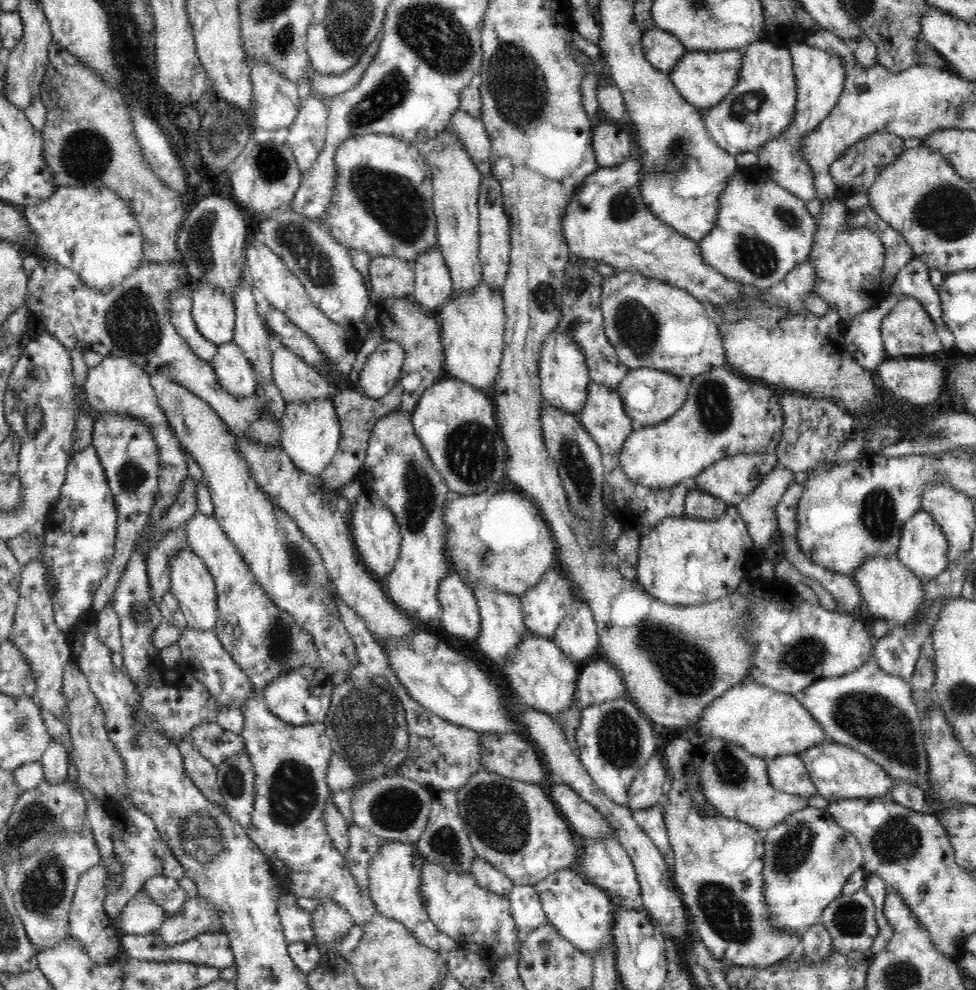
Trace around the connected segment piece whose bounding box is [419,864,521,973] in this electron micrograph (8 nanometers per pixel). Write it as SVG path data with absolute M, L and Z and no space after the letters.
M425 864L421 870L421 896L426 913L440 932L451 937L459 947L478 954L495 973L498 959L519 958L521 949L518 927L510 913L510 901L486 888L480 888L472 874L459 874L439 864Z

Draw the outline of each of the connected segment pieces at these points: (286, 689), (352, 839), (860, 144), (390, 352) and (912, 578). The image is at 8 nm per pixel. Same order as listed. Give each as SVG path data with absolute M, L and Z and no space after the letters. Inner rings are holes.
M298 667L283 672L283 675L272 679L263 689L265 702L272 714L285 723L294 726L311 725L323 723L329 712L332 701L332 690L334 690L334 678L328 675L323 668L310 670L310 667ZM309 696L318 696L322 703L322 710L318 715L310 715L306 712L305 702Z
M352 824L349 827L349 847L343 854L345 865L354 877L360 892L366 891L366 876L370 858L378 852L382 839L364 830L361 826Z
M878 131L848 147L844 154L831 164L829 171L833 181L846 196L867 193L880 172L886 168L887 164L896 160L905 148L904 139L888 131Z
M395 340L383 341L374 349L359 373L364 396L382 398L394 388L404 364L403 346Z
M876 555L854 572L854 580L860 587L863 604L868 606L870 614L876 618L887 620L889 626L917 623L921 620L919 608L925 597L925 585L897 558Z

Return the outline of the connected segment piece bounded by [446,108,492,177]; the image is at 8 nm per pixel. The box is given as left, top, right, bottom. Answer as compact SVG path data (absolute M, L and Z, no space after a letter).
M459 108L448 121L446 131L463 142L465 151L471 156L472 162L483 177L492 175L491 138L481 119L474 118Z

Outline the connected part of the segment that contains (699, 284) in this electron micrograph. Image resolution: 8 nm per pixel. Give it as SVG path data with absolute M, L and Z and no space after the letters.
M636 144L632 146L632 156L634 158L628 158L622 164L608 168L600 167L591 172L581 184L580 191L576 190L576 194L572 196L565 208L564 222L562 222L563 237L567 240L570 254L577 256L580 262L594 258L609 264L616 270L634 271L653 279L666 281L672 286L684 289L700 302L706 301L714 306L737 301L743 293L741 288L745 285L710 268L710 265L704 262L698 242L678 234L672 227L662 223L660 218L644 204L639 193L641 160Z

